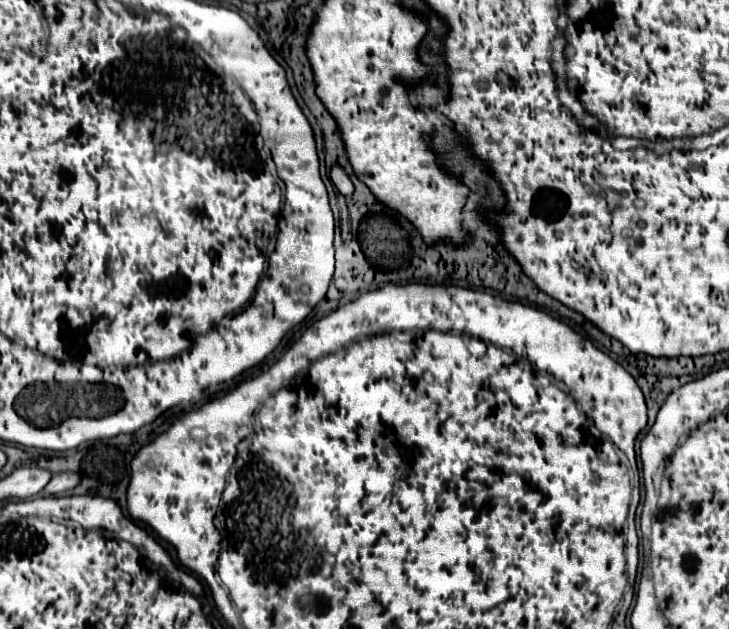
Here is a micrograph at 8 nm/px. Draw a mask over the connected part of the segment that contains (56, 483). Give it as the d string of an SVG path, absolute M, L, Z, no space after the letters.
M62 471L62 473L56 473L52 477L52 481L44 487L44 495L58 495L58 493L64 493L64 491L70 491L74 487L78 487L82 481L82 475L76 473L76 471Z

